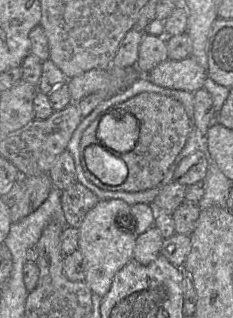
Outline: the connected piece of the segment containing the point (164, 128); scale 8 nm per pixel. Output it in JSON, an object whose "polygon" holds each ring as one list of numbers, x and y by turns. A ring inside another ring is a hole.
{"polygon":[[142,92,107,111,108,114,114,114,114,116,130,113,139,122,140,133,135,147,127,153,110,151,127,165,127,178,120,185,106,185,92,175,86,167,84,149,90,145,100,144,96,138,96,131,99,125,98,117,85,129,80,140,79,157,86,178,97,187,107,191,138,192,157,187,185,146,192,130,193,121,187,115,185,108,179,101,170,96,156,92]]}

